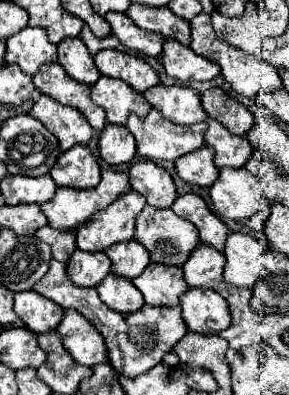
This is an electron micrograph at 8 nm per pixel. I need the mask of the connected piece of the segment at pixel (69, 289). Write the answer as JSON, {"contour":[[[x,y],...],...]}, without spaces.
{"contour":[[[51,259],[49,271],[43,275],[43,279],[39,279],[35,283],[33,289],[37,293],[41,293],[43,297],[55,301],[63,309],[79,311],[89,323],[93,323],[93,327],[105,339],[111,367],[125,377],[137,377],[137,375],[153,369],[157,363],[161,363],[163,355],[169,353],[175,347],[175,343],[187,333],[187,325],[181,319],[179,305],[167,307],[167,309],[143,305],[143,309],[139,309],[137,313],[127,313],[127,315],[115,313],[99,299],[95,289],[83,289],[83,287],[73,285],[65,273],[65,263],[55,261],[55,259]]]}

